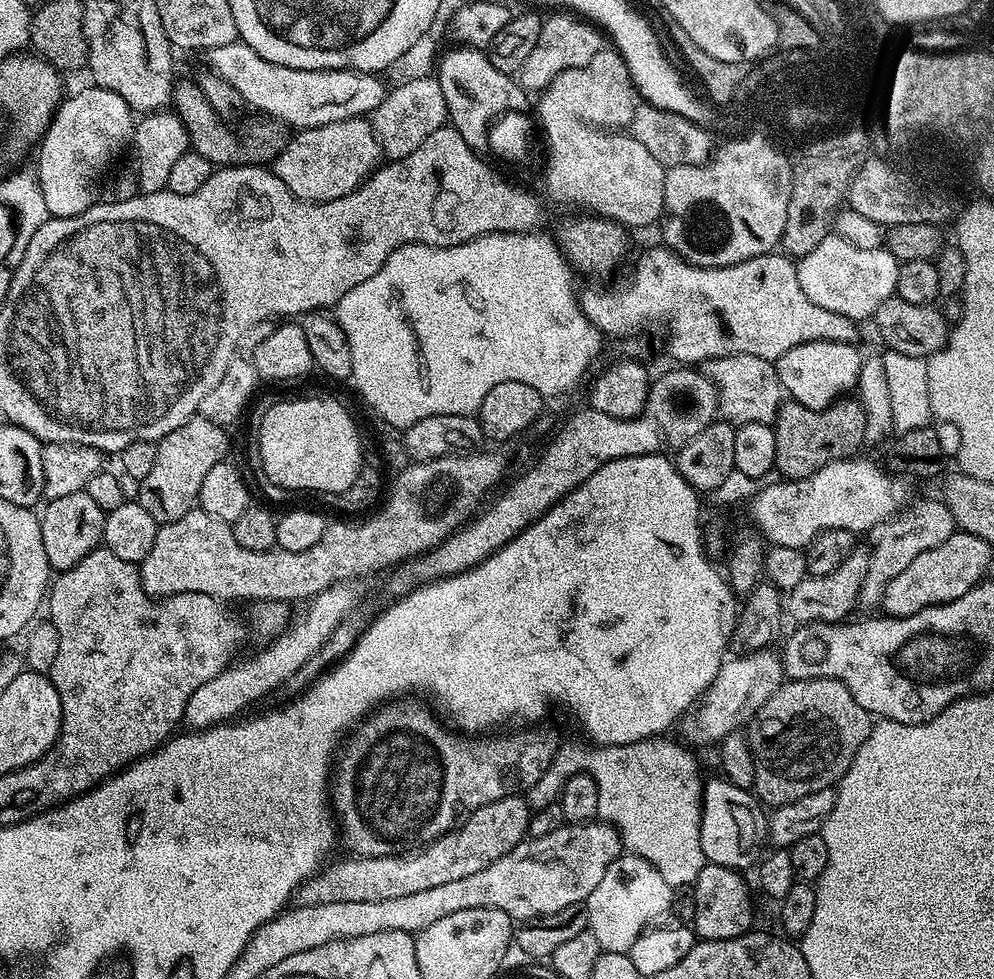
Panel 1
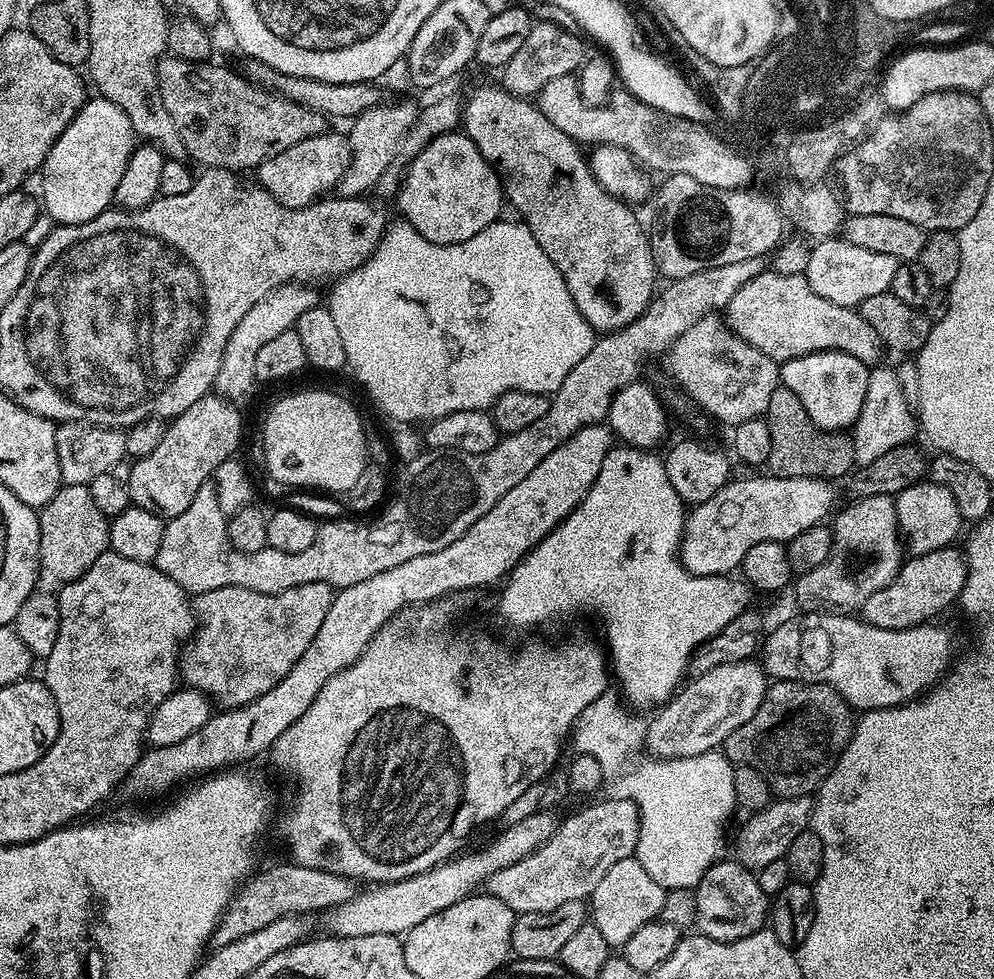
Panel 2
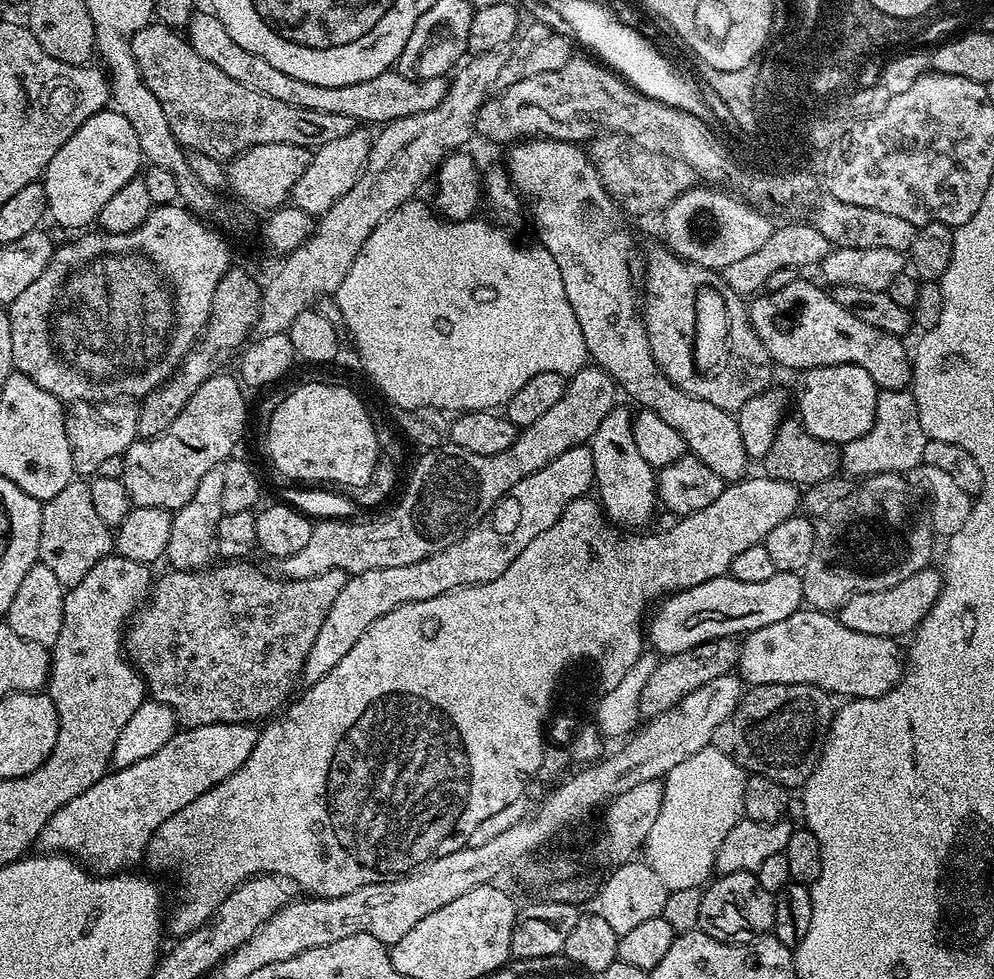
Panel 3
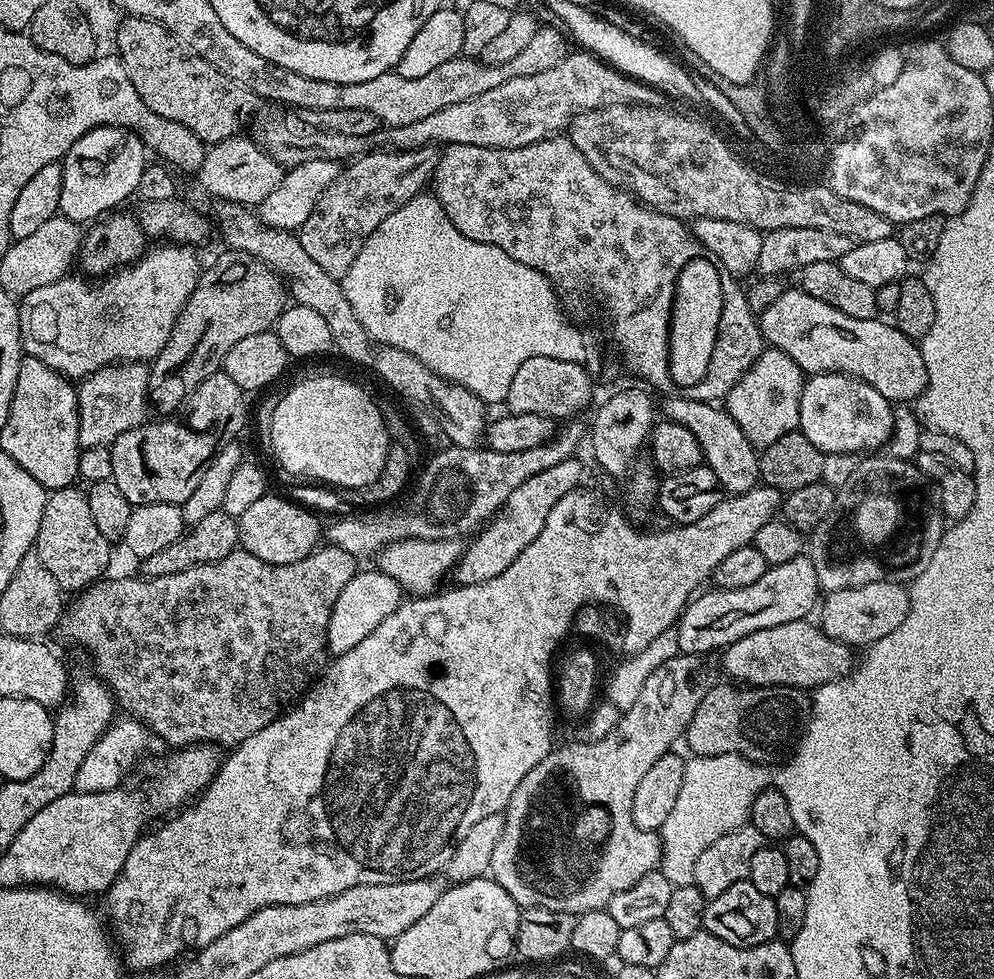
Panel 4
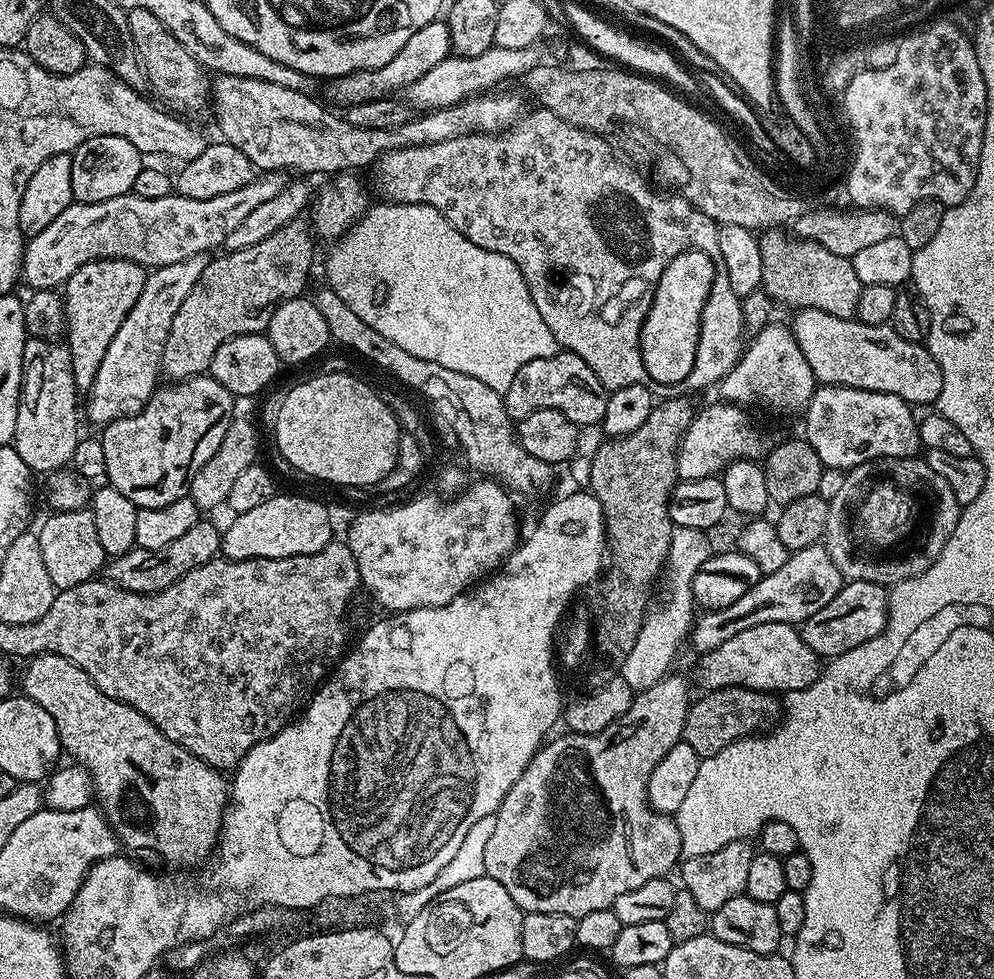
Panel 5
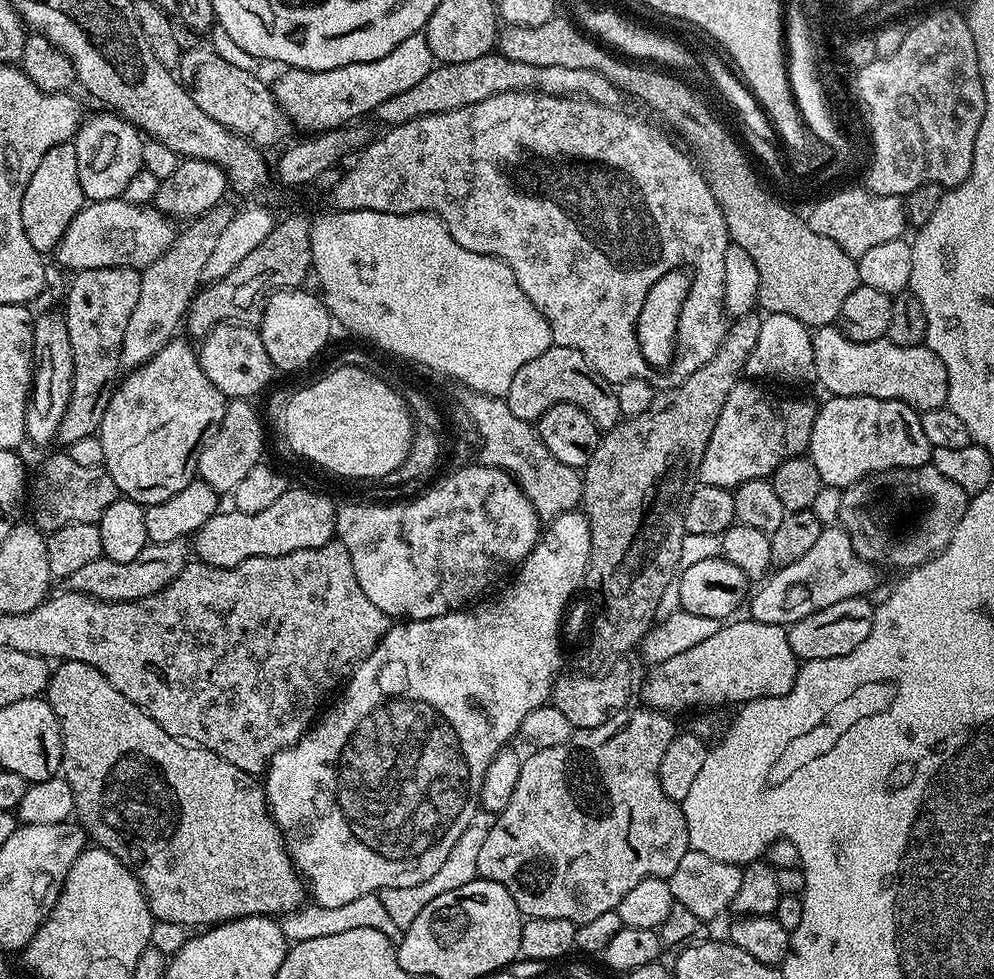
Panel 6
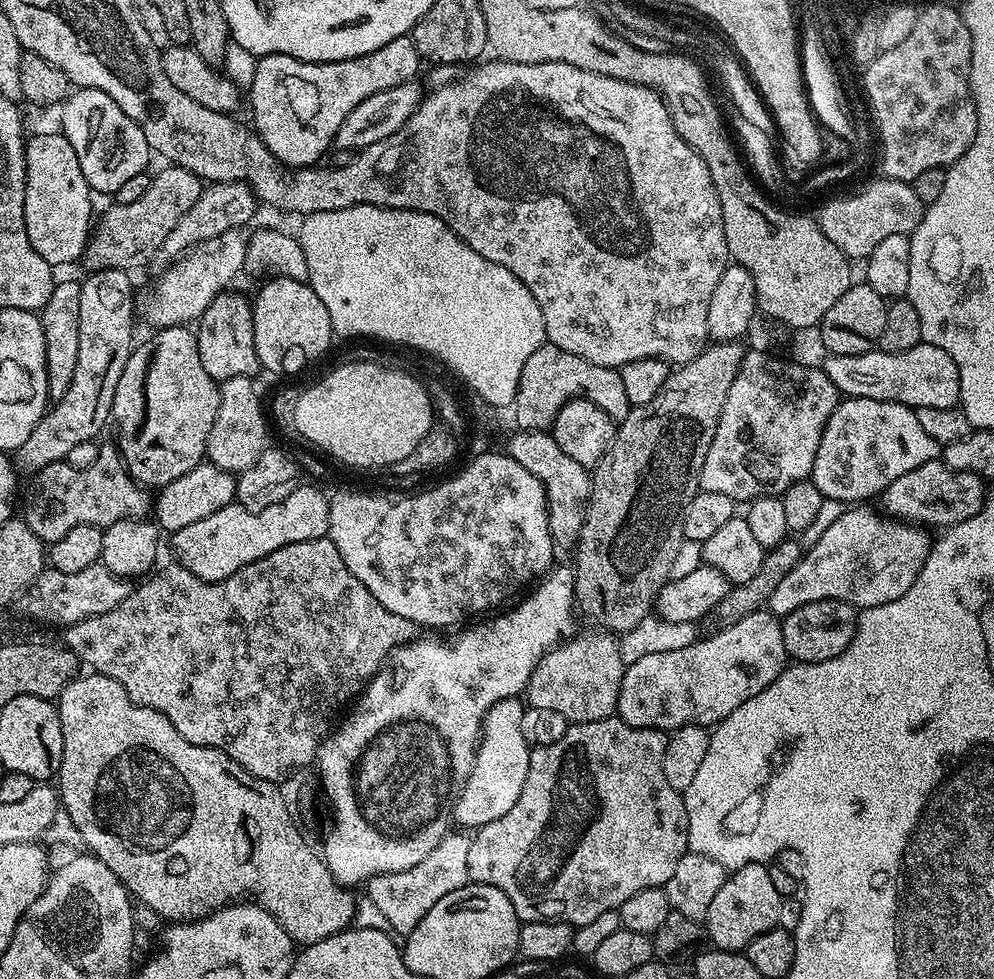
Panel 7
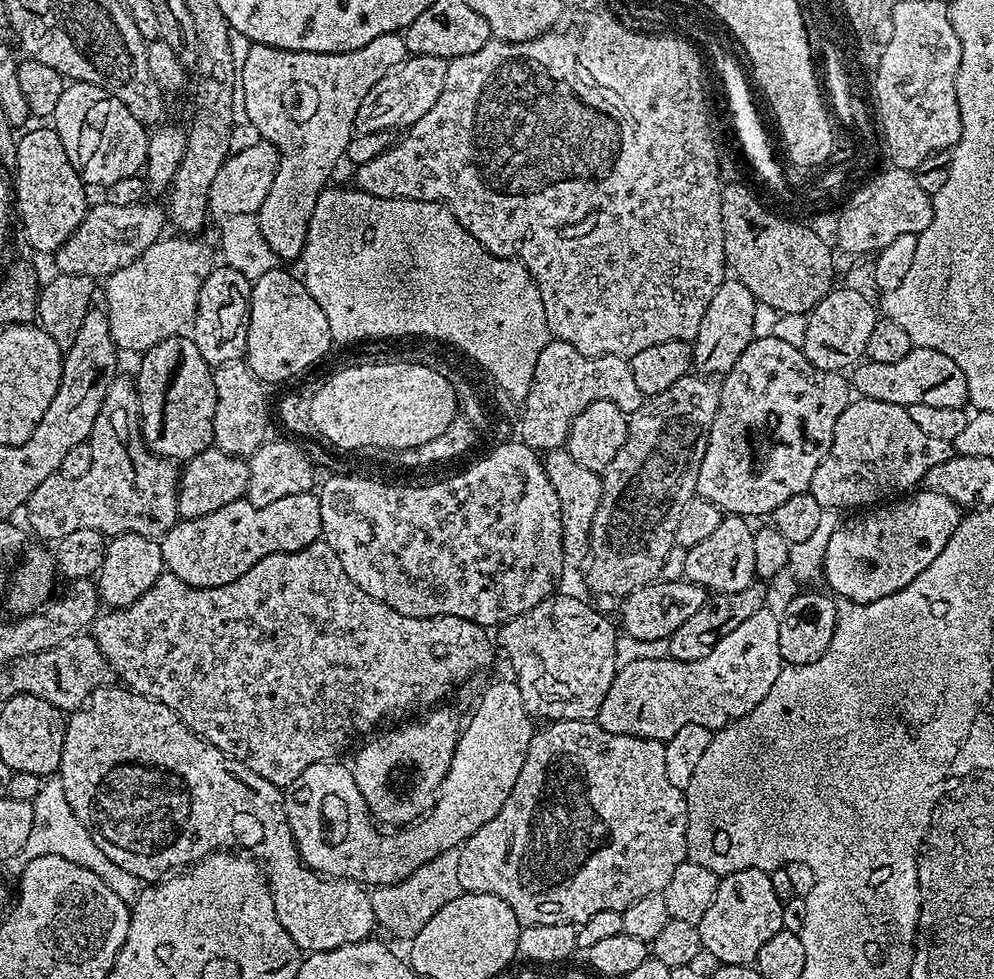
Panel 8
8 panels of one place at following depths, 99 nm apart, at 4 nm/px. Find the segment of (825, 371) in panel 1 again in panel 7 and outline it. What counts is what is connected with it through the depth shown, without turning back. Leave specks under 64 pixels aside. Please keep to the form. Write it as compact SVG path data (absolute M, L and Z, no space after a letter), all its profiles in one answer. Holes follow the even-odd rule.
M844 398L834 414L830 414L822 430L822 442L818 442L818 454L814 454L810 479L814 486L818 486L825 500L840 500L845 506L856 506L868 502L871 496L879 497L894 482L898 482L898 478L910 474L910 470L918 470L918 466L926 466L926 462L937 459L941 452L942 446L930 438L926 430L922 430L913 409L904 404L882 402L874 398Z

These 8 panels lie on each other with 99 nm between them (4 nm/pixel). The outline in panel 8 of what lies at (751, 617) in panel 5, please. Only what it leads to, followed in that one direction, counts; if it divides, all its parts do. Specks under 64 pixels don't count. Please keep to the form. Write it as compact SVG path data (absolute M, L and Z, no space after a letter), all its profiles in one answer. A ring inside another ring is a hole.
M916 490L903 498L884 502L849 516L852 517L849 520L847 517L836 527L826 546L822 580L823 583L829 584L827 587L837 597L852 600L856 604L865 604L874 602L878 598L886 598L910 586L910 582L914 582L914 578L918 578L918 574L922 574L922 570L926 570L926 566L930 566L930 562L934 562L934 558L942 554L946 542L950 542L954 530L958 530L962 519L962 508L950 498L946 498L946 494Z

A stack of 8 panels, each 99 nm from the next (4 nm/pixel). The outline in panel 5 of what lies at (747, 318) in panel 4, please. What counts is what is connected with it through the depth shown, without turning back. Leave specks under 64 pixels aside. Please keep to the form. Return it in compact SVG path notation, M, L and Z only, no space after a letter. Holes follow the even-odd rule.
M720 268L716 288L713 289L708 311L705 312L704 334L703 340L700 341L700 356L696 356L696 369L690 370L688 384L684 384L675 395L688 398L711 384L719 385L724 375L740 361L740 353L746 347L746 329L740 301L741 297L736 296L730 286L730 278L724 269Z

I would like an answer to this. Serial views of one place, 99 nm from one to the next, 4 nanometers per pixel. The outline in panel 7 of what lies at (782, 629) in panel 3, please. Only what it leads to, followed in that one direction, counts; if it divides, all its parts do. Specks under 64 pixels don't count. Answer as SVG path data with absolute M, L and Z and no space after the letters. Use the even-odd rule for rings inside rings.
M761 610L750 614L746 618L742 618L742 622L734 622L719 630L713 631L712 636L705 638L697 638L692 645L682 648L682 650L663 651L660 654L649 654L644 658L640 658L638 662L627 665L624 669L624 677L622 678L622 686L618 690L618 702L616 703L615 715L621 720L625 720L630 726L635 728L657 728L660 732L673 733L676 729L686 726L687 724L702 724L705 726L715 726L730 714L734 714L734 710L738 710L738 706L742 706L742 702L747 702L749 698L754 698L758 694L762 694L762 690L766 690L766 686L770 686L770 682L774 682L774 678L778 678L778 674L784 671L786 667L786 653L784 651L784 643L782 642L782 630L780 629L781 621L773 616L771 611Z

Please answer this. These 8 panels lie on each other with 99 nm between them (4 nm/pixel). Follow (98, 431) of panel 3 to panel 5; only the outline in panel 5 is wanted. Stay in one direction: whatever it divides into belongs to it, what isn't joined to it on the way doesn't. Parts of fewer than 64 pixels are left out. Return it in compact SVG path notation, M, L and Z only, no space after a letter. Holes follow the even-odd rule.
M207 255L195 256L148 272L146 286L142 286L142 294L138 302L134 302L134 310L126 314L126 322L122 322L118 334L114 334L114 342L110 342L106 355L102 357L92 387L87 389L87 423L89 420L92 424L103 426L118 418L136 416L146 406L158 387L156 379L162 376L162 350L166 350L166 338L170 334L174 314L178 314L178 306L182 306L186 294L194 290L194 282L202 278L202 270L206 270L208 261Z

